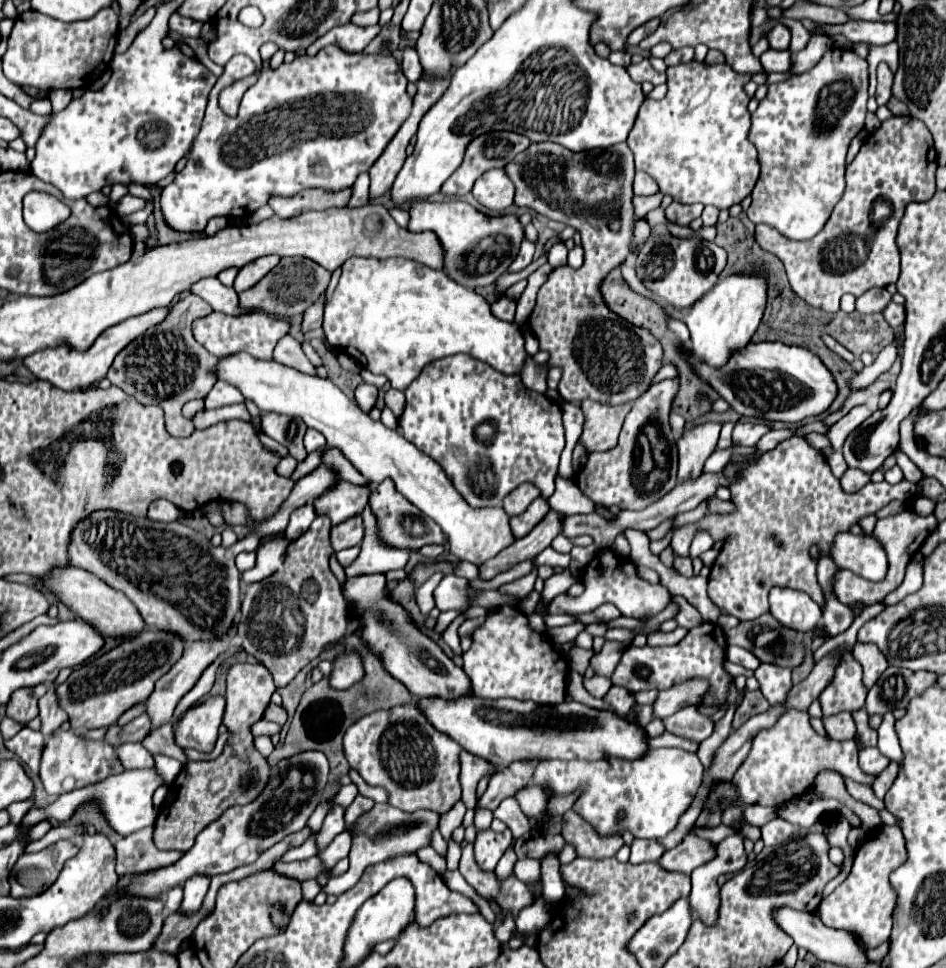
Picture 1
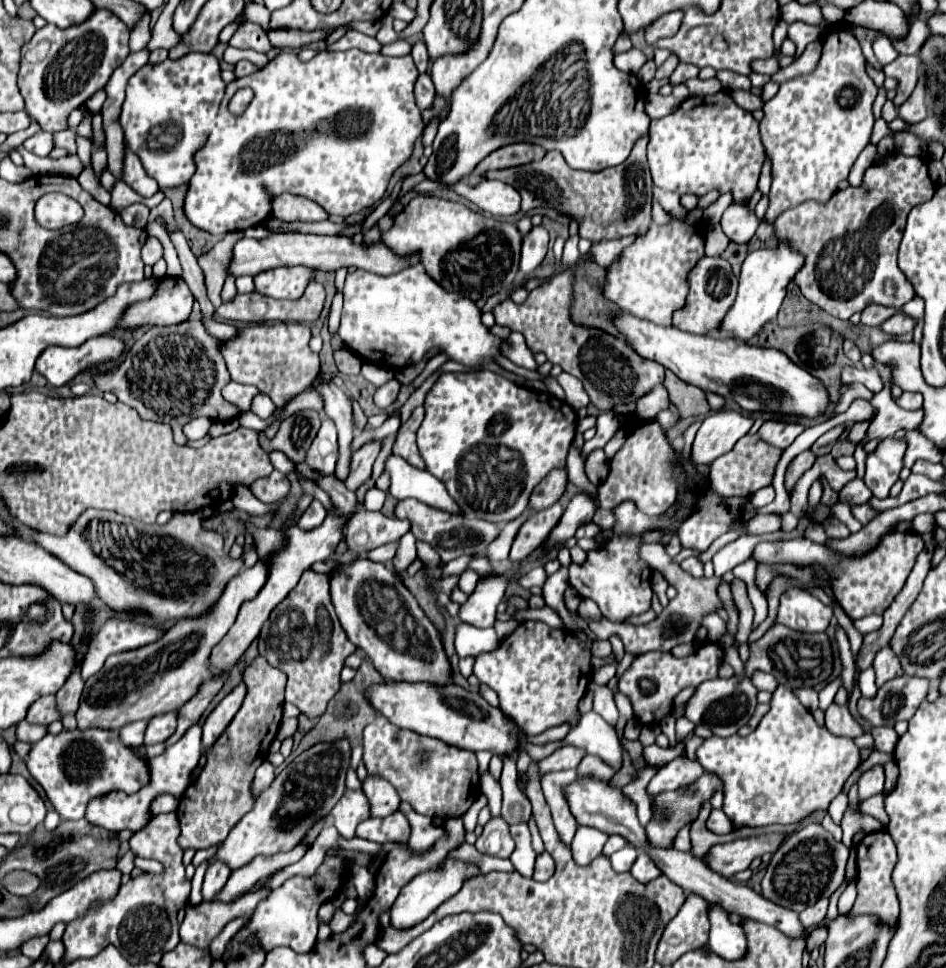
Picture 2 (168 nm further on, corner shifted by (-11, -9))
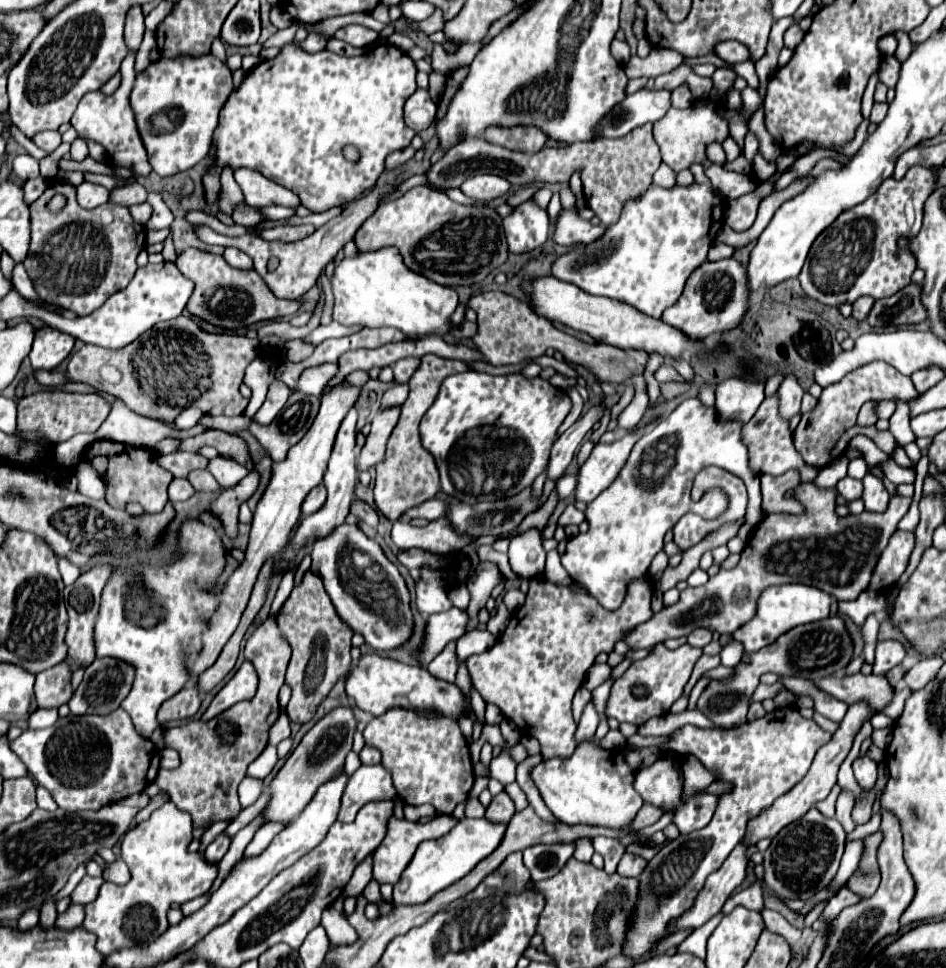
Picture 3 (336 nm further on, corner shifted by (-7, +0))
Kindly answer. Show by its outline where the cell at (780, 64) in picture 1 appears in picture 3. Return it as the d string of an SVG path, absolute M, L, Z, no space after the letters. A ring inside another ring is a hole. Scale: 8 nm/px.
M721 42L717 46L717 56L721 56L725 62L747 62L749 60L749 48L741 42Z

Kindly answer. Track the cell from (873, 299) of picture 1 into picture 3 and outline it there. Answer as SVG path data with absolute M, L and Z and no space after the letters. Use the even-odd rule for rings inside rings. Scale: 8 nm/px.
M865 296L865 298L857 298L857 302L853 302L853 318L857 318L857 320L865 320L865 318L869 316L873 304L875 304L875 300L869 298L869 296Z

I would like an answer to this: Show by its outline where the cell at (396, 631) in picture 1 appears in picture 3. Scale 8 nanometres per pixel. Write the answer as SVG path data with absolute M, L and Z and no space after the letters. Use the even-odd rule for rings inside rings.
M343 524L329 534L329 538L321 538L321 542L313 544L311 558L311 568L321 576L325 592L341 620L355 634L361 634L375 652L397 650L411 640L415 622L409 608L409 588L377 542L369 540L357 526Z

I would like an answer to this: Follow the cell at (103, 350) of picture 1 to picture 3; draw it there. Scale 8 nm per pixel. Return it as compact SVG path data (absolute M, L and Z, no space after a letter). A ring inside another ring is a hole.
M39 328L29 354L35 370L55 370L73 350L75 338L55 328Z

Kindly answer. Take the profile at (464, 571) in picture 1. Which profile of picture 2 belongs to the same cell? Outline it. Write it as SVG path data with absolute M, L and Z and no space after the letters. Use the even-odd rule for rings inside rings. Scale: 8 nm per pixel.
M467 569L459 577L459 588L468 595L471 595L475 590L478 582L478 575L475 571Z

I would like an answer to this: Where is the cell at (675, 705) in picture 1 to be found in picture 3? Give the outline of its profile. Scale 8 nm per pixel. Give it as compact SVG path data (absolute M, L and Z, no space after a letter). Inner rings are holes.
M831 616L819 622L795 626L781 634L769 646L747 654L747 662L739 662L735 672L723 680L711 680L697 700L697 710L703 712L713 726L717 728L733 728L745 724L745 716L753 698L755 688L759 686L759 676L773 670L777 676L799 676L809 680L821 680L831 674L843 674L845 666L853 658L853 644L845 630L845 624L839 616Z

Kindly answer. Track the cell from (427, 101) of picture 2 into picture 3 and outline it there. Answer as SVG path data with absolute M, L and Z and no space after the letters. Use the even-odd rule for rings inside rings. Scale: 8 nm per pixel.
M417 88L405 102L405 124L415 132L429 128L435 120L435 114L437 106L433 104L425 88Z

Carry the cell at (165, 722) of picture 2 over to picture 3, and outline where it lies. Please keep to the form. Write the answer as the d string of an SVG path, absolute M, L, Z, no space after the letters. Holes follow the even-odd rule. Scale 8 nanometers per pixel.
M185 686L173 698L169 698L161 704L161 708L157 712L157 720L159 720L159 724L165 724L171 720L189 718L197 712L199 704L201 704L201 698L199 698L197 690L193 686Z

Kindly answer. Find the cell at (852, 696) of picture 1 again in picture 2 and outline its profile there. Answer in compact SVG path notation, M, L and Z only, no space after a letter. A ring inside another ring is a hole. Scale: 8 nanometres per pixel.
M869 667L869 669L865 669L865 671L861 673L861 677L859 677L859 689L861 689L861 693L867 695L867 697L873 697L873 695L877 693L875 671L873 671L873 667Z

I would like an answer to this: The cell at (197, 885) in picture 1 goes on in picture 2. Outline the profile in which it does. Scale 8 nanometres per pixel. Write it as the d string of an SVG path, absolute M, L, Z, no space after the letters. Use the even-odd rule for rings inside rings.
M213 863L213 867L209 867L205 873L203 899L213 899L213 895L223 889L229 875L231 875L231 871L229 871L229 867L225 867L225 863Z

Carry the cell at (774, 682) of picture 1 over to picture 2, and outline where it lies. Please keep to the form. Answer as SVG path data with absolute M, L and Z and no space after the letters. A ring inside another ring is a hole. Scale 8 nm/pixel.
M779 685L773 693L771 711L761 719L757 729L747 735L731 735L727 739L709 737L699 749L697 757L705 771L715 773L723 781L723 811L733 823L733 831L741 827L765 827L773 823L797 823L817 809L827 809L831 799L841 791L849 775L859 765L859 747L845 737L831 735L821 729L809 709L805 709L791 689Z

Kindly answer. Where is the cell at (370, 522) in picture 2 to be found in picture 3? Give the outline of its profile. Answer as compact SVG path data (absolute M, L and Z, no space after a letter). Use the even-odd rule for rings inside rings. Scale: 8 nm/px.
M427 500L419 504L417 508L411 508L401 516L401 520L411 520L411 518L425 518L425 520L437 520L445 514L445 504L441 500Z

